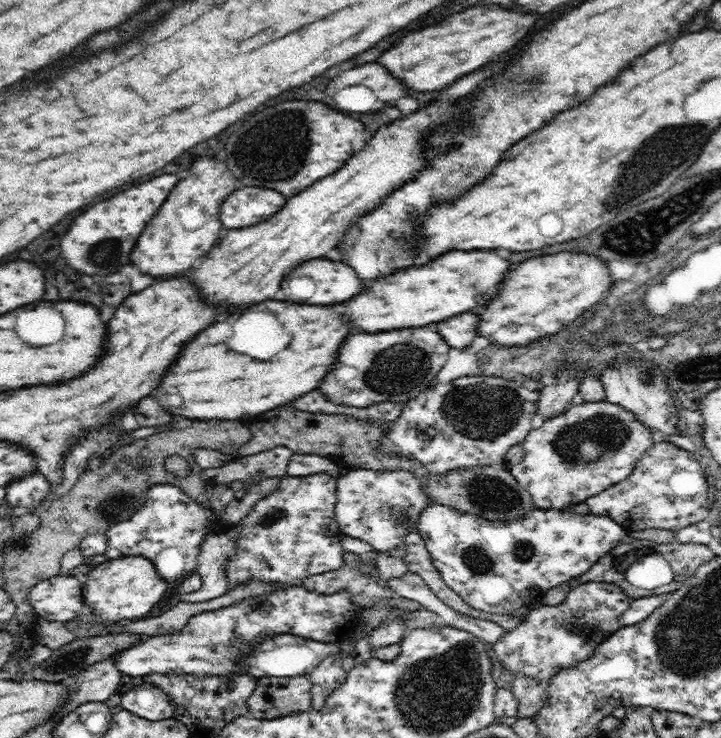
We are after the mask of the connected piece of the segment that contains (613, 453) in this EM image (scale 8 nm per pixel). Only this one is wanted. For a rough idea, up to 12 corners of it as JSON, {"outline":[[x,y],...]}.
{"outline":[[608,400],[531,429],[510,472],[536,509],[628,478],[648,426]]}

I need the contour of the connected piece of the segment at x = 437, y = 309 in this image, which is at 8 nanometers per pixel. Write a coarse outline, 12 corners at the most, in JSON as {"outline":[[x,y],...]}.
{"outline":[[452,250],[344,302],[352,328],[426,326],[496,296],[508,260]]}

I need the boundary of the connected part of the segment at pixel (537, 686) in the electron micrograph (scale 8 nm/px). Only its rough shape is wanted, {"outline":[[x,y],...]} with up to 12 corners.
{"outline":[[517,674],[510,689],[517,718],[533,719],[547,697],[546,682]]}

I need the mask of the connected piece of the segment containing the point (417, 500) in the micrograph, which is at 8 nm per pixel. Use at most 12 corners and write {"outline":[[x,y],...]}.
{"outline":[[410,471],[336,479],[346,536],[388,552],[434,501]]}

